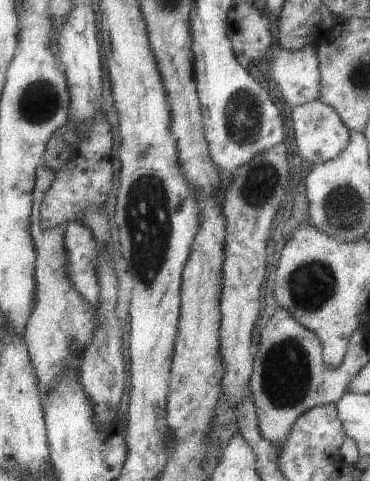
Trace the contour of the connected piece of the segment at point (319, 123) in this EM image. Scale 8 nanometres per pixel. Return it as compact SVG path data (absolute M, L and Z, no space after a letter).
M319 100L295 107L293 109L293 120L295 120L297 158L305 159L311 165L322 165L338 159L350 145L351 130L343 122L335 107L332 107L329 103Z

